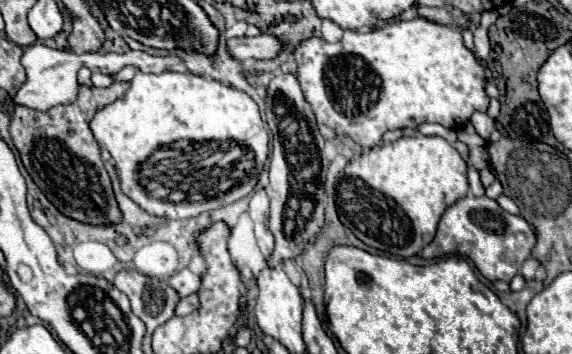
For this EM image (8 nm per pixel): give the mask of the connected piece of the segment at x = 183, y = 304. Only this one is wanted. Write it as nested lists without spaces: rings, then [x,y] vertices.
[[[191,294],[191,296],[185,296],[177,302],[177,308],[175,308],[175,314],[177,316],[187,316],[189,312],[197,310],[199,308],[199,300],[197,300],[197,294]]]

